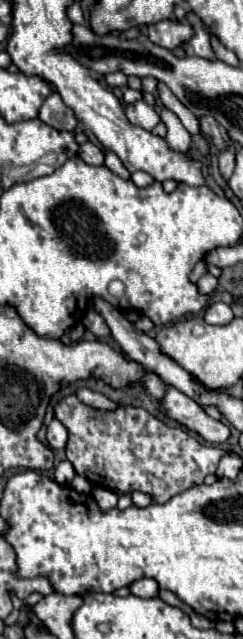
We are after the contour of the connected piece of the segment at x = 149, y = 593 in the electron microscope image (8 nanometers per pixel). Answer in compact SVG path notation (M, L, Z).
M143 577L143 579L137 579L129 585L129 591L137 597L155 597L157 591L159 591L159 585L157 581L149 579L149 577Z

